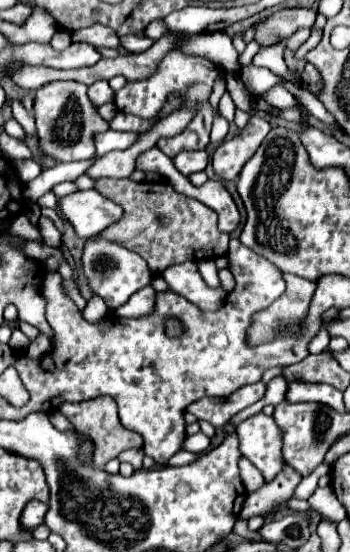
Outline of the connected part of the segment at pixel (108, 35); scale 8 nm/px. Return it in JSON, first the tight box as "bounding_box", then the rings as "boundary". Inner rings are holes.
{"bounding_box":[72,26,118,48],"boundary":[[[88,26],[72,32],[72,42],[88,42],[94,46],[108,46],[108,48],[118,48],[118,34],[114,30],[108,30],[106,26]]]}

